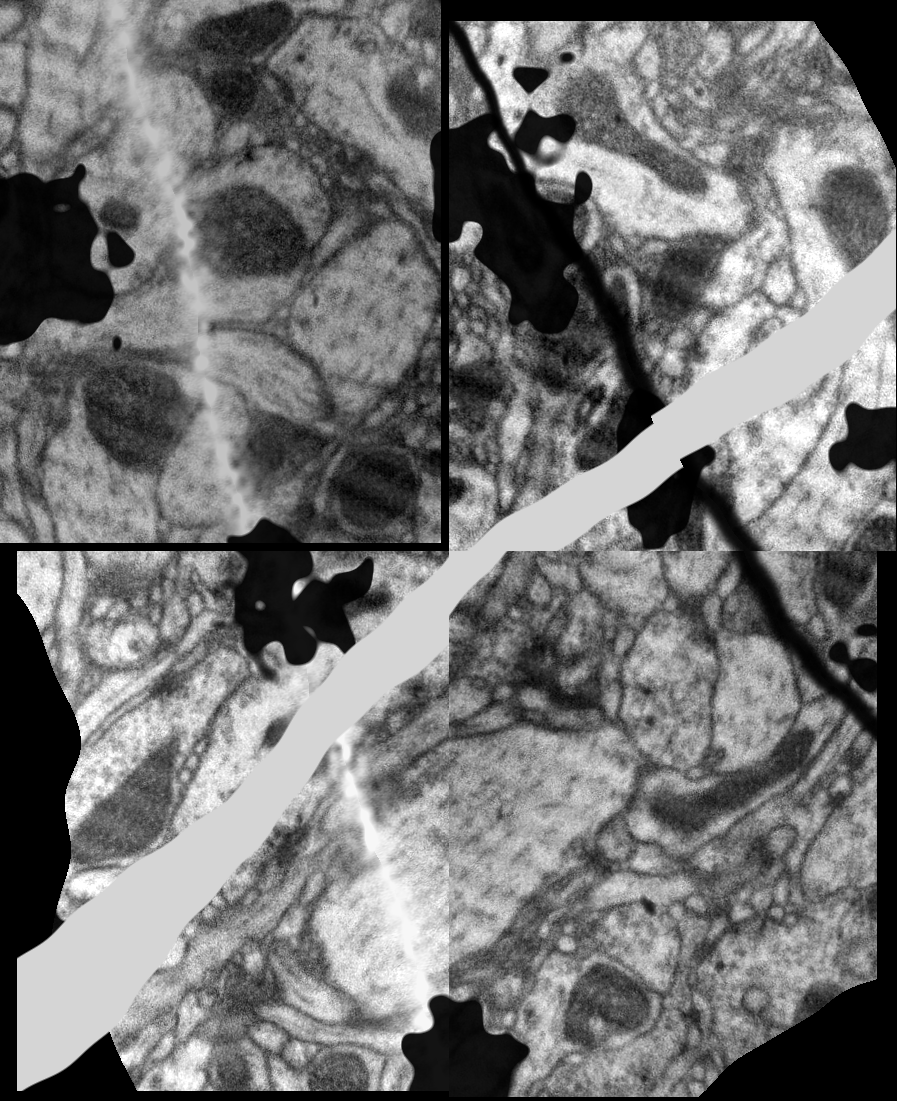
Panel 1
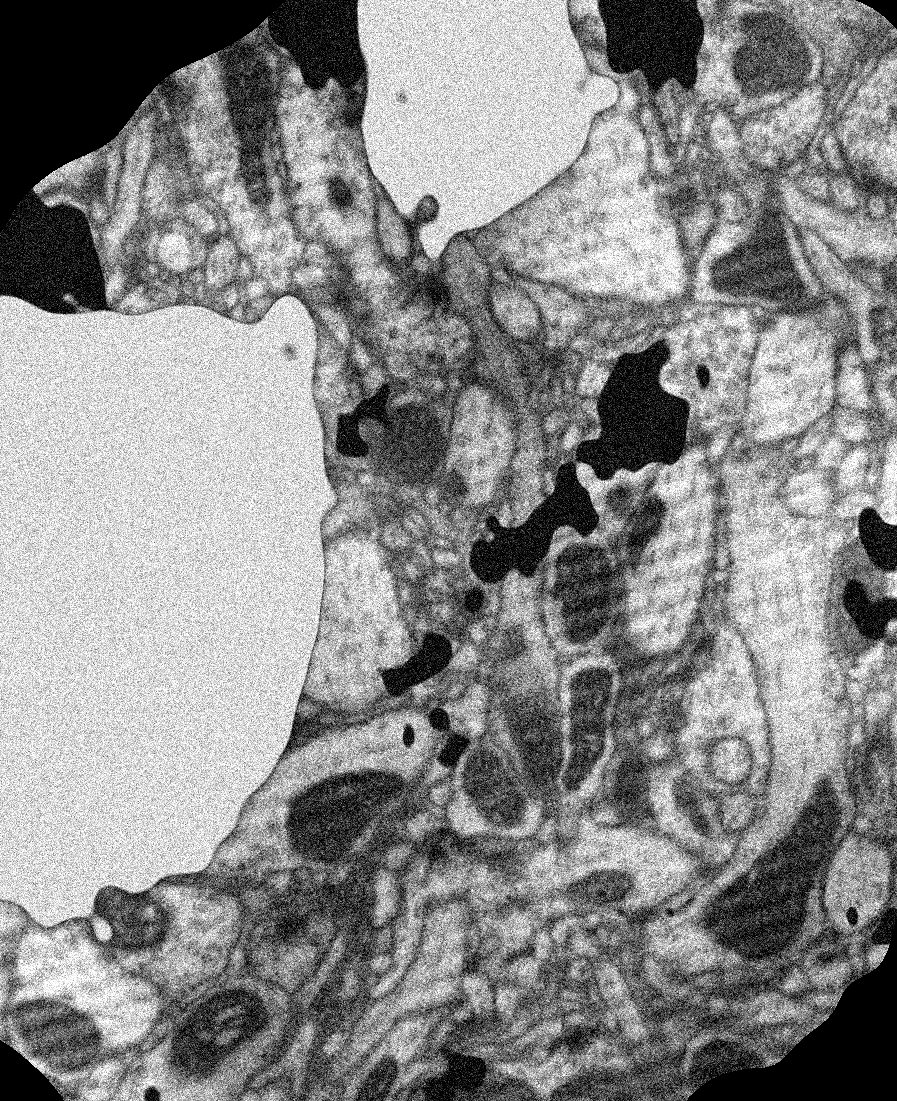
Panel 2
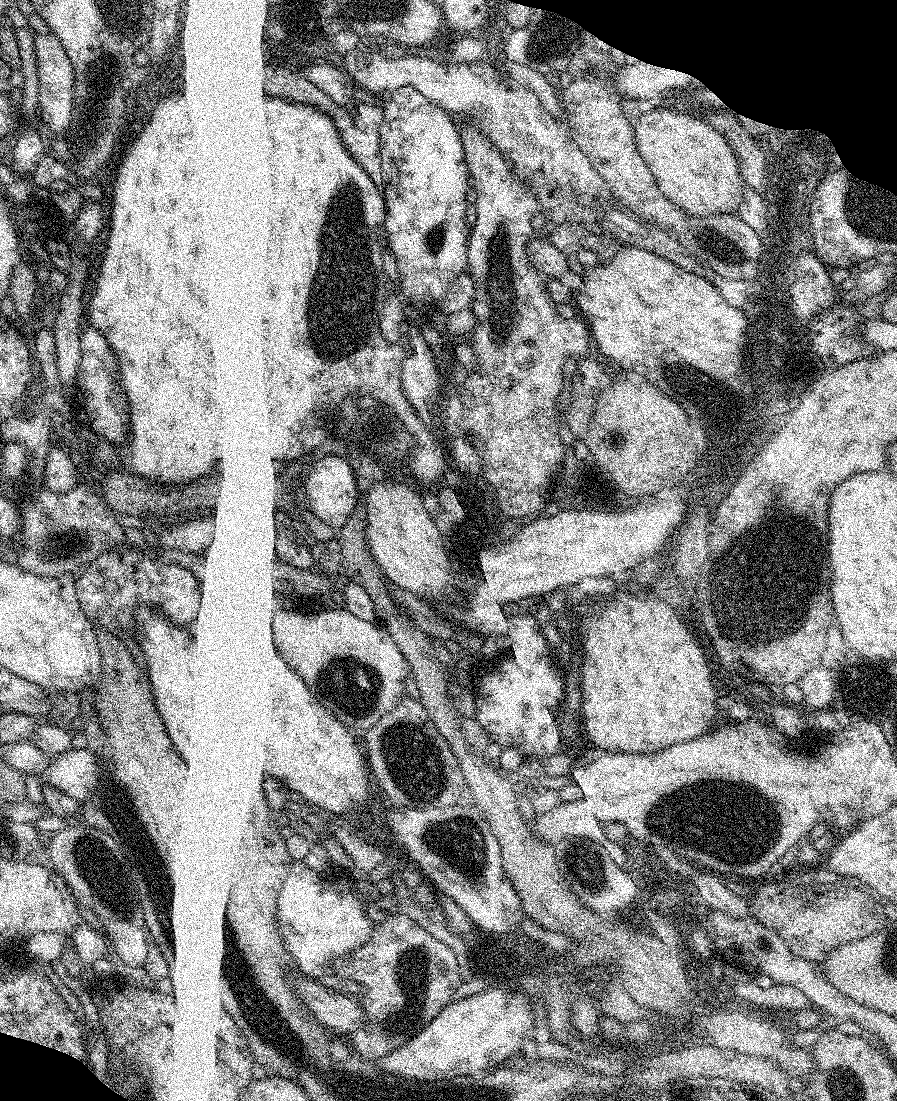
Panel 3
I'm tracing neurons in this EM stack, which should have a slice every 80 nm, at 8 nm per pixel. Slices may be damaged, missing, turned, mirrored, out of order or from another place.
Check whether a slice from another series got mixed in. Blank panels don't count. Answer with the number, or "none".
none

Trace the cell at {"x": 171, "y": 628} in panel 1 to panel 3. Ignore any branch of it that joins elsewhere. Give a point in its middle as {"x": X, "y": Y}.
{"x": 547, "y": 260}

